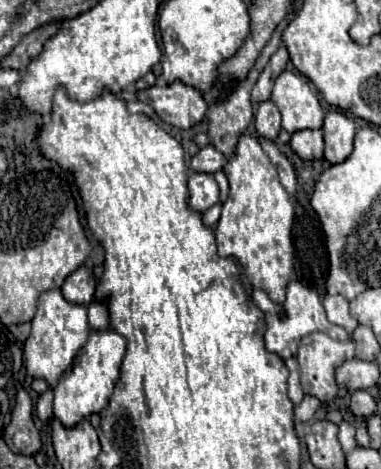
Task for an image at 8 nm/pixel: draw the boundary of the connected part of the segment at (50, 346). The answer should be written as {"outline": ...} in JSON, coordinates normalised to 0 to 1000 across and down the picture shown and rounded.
{"outline":[[[152,614],[110,623],[100,635],[100,665],[84,678],[84,708],[63,729],[68,793],[84,806],[115,806],[131,823],[142,823],[163,793],[189,776],[205,746],[226,733],[231,712],[236,695],[226,678],[226,652],[178,644]]]}

